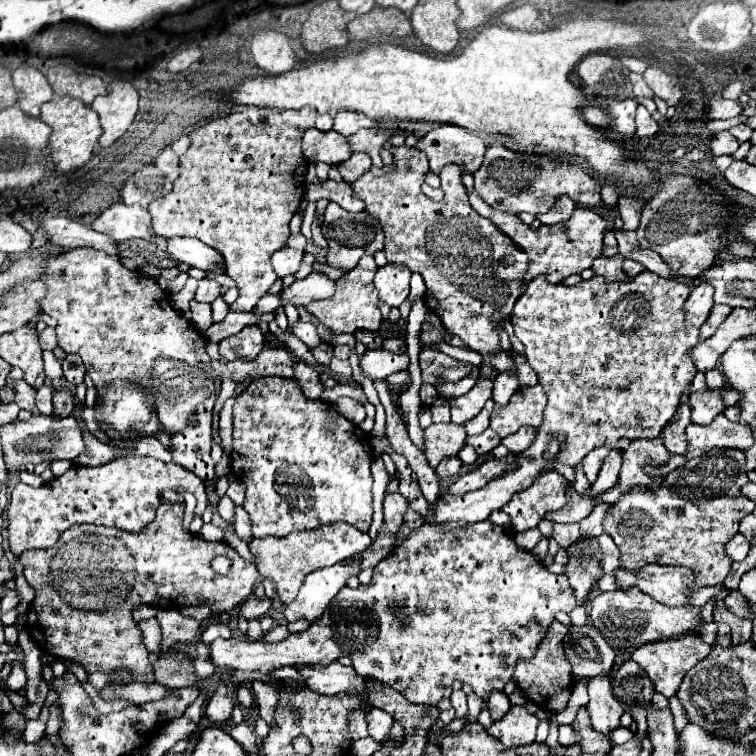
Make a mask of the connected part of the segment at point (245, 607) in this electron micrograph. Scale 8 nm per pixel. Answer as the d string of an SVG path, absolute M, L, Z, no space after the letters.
M255 594L249 596L249 600L245 600L245 604L241 604L241 610L239 614L245 618L245 620L253 620L253 618L261 618L267 610L271 608L271 600L269 598L257 598Z

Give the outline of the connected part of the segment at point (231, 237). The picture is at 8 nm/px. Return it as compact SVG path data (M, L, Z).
M247 108L245 112L237 112L237 114L229 114L229 116L223 116L223 118L213 118L211 122L203 124L203 126L197 126L193 128L187 136L191 138L191 146L187 148L187 152L181 156L179 160L179 178L173 182L173 190L165 196L161 196L159 200L155 200L151 206L149 206L149 212L151 212L151 218L153 218L153 230L159 234L159 236L165 236L165 238L175 238L175 236L191 236L191 238L199 238L201 242L209 244L211 248L215 250L221 250L221 254L225 256L225 264L227 264L227 274L235 280L235 284L239 286L239 298L231 304L231 310L233 312L251 312L253 306L259 302L259 298L263 298L269 290L269 286L277 280L277 274L273 272L273 266L271 266L271 254L279 248L285 246L287 238L291 236L291 230L289 230L289 222L293 218L293 214L299 210L299 204L303 200L303 194L305 194L305 172L307 172L307 160L303 156L303 150L301 150L301 140L303 140L303 134L305 130L313 128L315 126L315 116L317 116L317 110L315 108L299 108L299 110L269 110L269 108Z

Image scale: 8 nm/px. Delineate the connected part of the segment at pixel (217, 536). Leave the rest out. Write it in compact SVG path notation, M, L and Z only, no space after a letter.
M212 523L203 524L202 528L199 531L199 535L208 541L226 541L224 539L222 529L214 526Z

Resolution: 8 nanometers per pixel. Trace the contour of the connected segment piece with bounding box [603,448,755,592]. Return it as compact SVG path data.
M733 448L713 450L669 472L657 492L637 490L621 496L603 520L603 528L621 550L623 568L643 568L647 564L691 568L695 572L693 592L699 586L721 584L733 562L725 554L725 544L737 532L745 514L755 508L741 494L745 482L745 454Z

